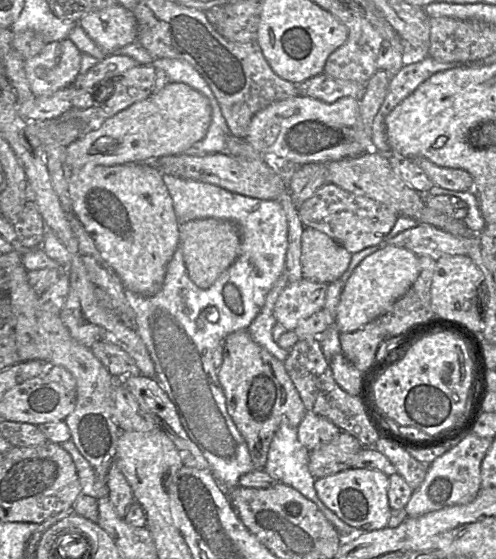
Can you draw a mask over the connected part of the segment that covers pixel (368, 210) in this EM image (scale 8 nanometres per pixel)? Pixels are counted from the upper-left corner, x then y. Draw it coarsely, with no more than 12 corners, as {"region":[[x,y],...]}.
{"region":[[330,183],[298,207],[305,228],[352,255],[399,217]]}

